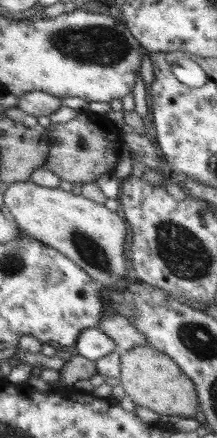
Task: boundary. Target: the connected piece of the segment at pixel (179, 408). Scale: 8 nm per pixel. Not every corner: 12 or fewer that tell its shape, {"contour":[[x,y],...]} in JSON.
{"contour":[[145,344],[120,355],[136,405],[195,418],[193,381]]}

